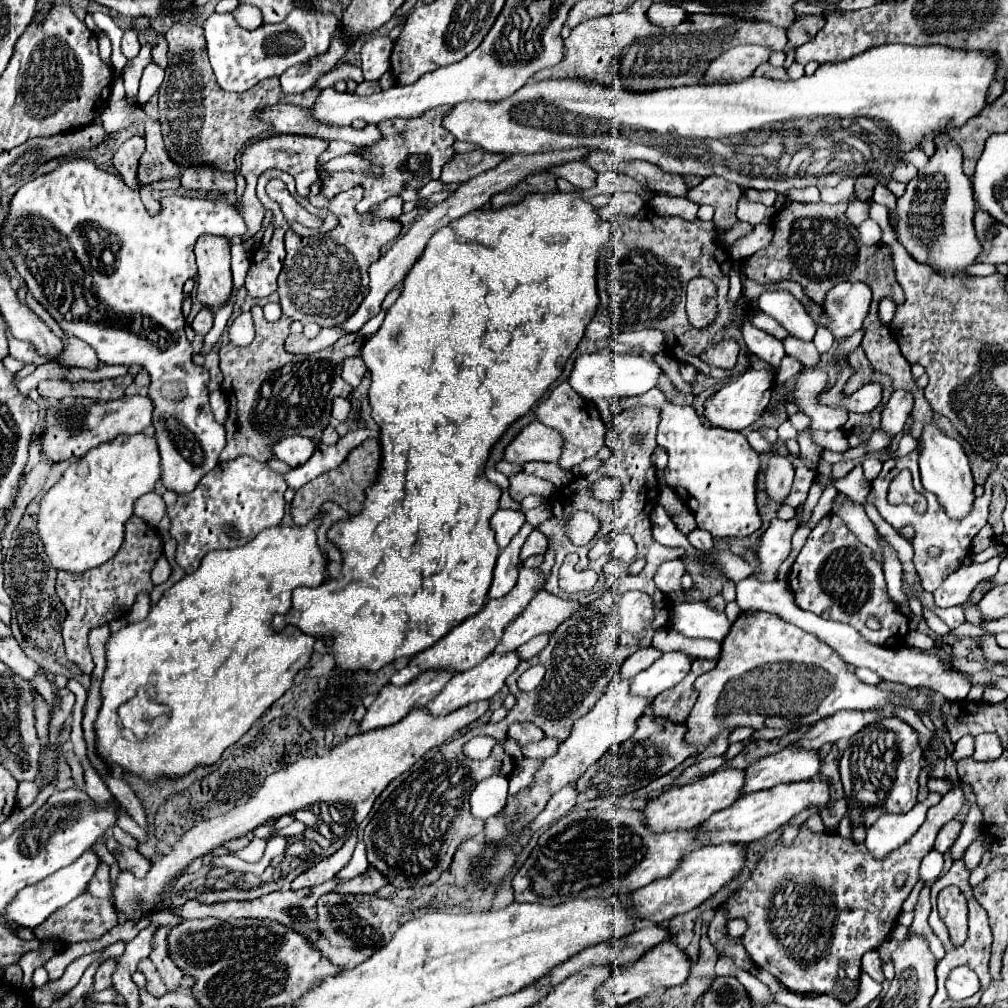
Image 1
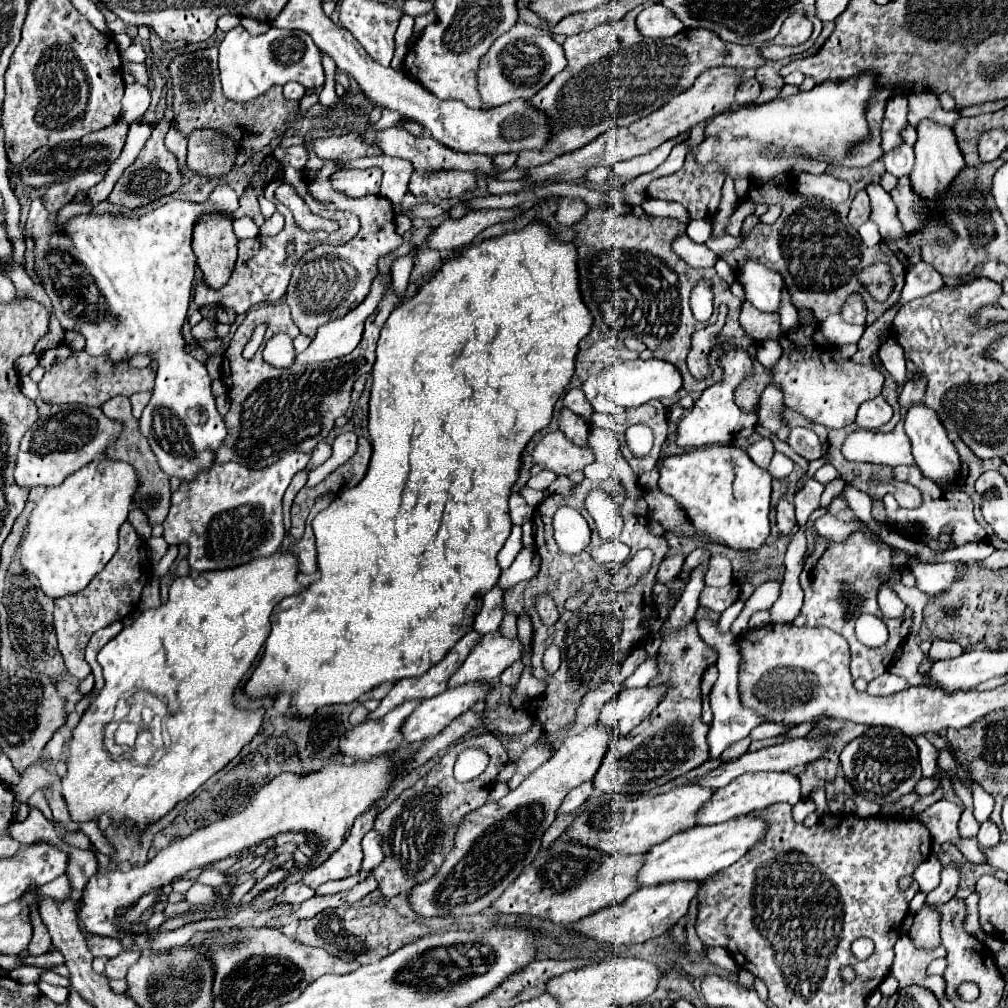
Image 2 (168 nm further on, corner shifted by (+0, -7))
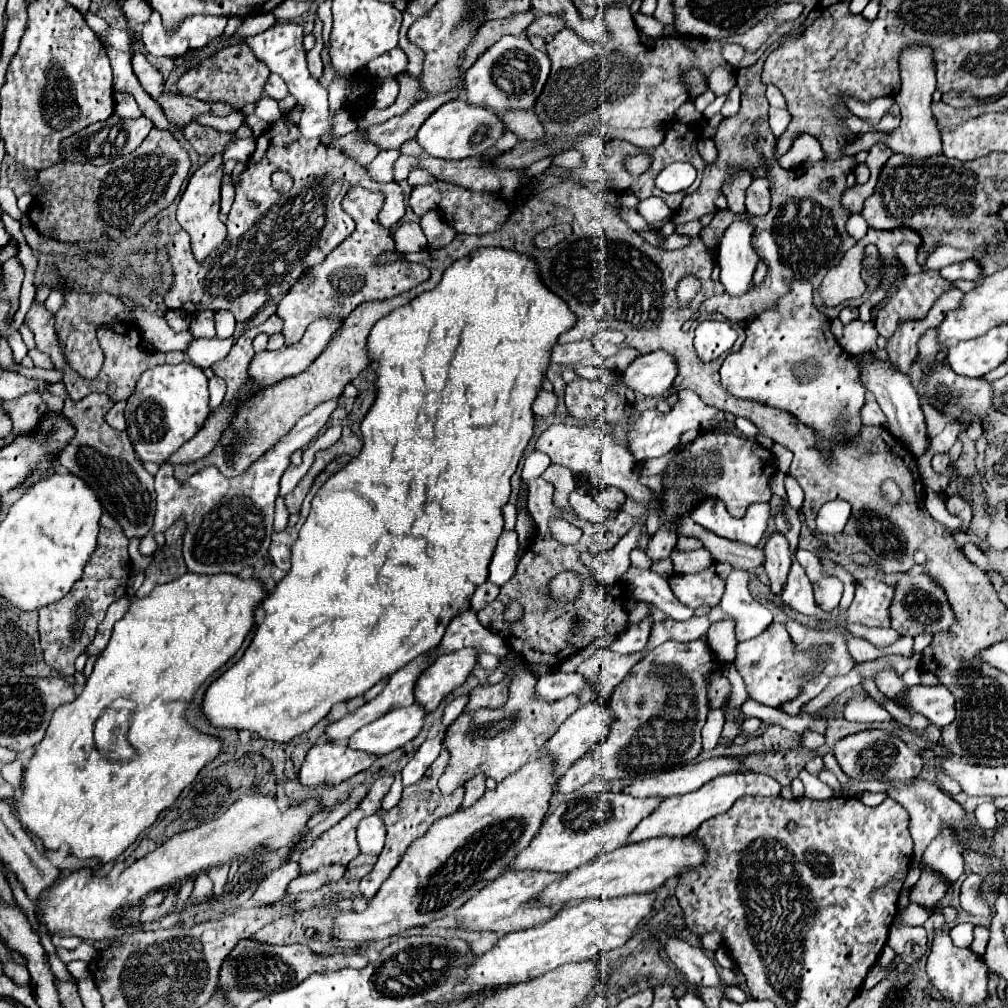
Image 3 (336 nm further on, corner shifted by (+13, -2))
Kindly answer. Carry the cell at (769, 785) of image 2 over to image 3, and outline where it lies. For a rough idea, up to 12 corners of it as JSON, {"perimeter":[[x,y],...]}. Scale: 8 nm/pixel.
{"perimeter":[[762,773],[720,775],[672,795],[628,843],[690,835],[744,795],[774,797],[782,785]]}

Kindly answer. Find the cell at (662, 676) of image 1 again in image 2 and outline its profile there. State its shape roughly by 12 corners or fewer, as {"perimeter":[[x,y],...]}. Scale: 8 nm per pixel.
{"perimeter":[[665,686],[619,692],[597,724],[627,736],[659,704]]}

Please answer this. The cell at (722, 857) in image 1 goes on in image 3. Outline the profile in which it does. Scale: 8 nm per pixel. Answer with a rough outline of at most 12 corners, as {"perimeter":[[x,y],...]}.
{"perimeter":[[658,893],[584,899],[506,933],[454,997],[618,949]]}

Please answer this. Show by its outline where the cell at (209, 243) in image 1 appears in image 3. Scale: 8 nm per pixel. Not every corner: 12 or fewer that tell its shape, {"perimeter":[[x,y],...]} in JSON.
{"perimeter":[[222,153],[194,175],[176,219],[202,263],[226,239]]}

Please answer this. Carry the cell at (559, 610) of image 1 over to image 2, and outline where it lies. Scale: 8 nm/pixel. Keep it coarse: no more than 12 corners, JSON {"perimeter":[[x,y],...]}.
{"perimeter":[[485,634],[449,688],[493,682],[521,658],[521,642]]}

